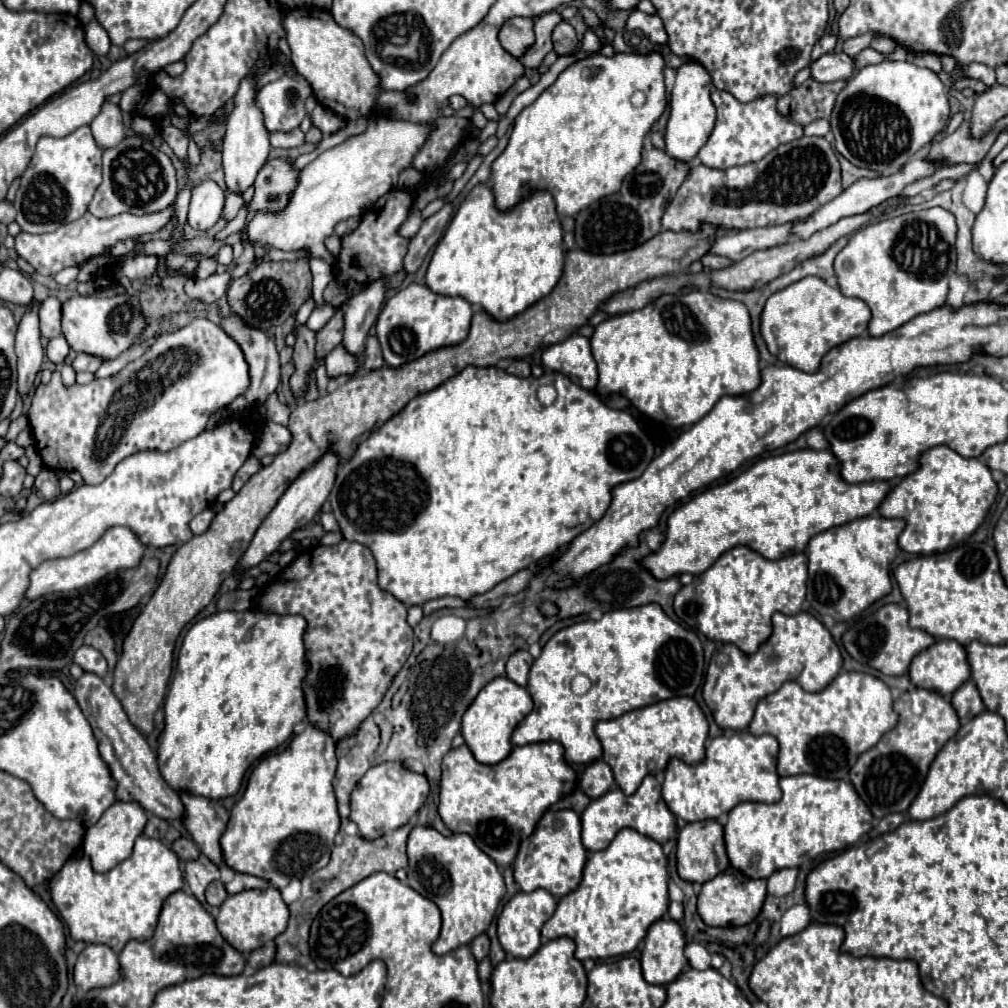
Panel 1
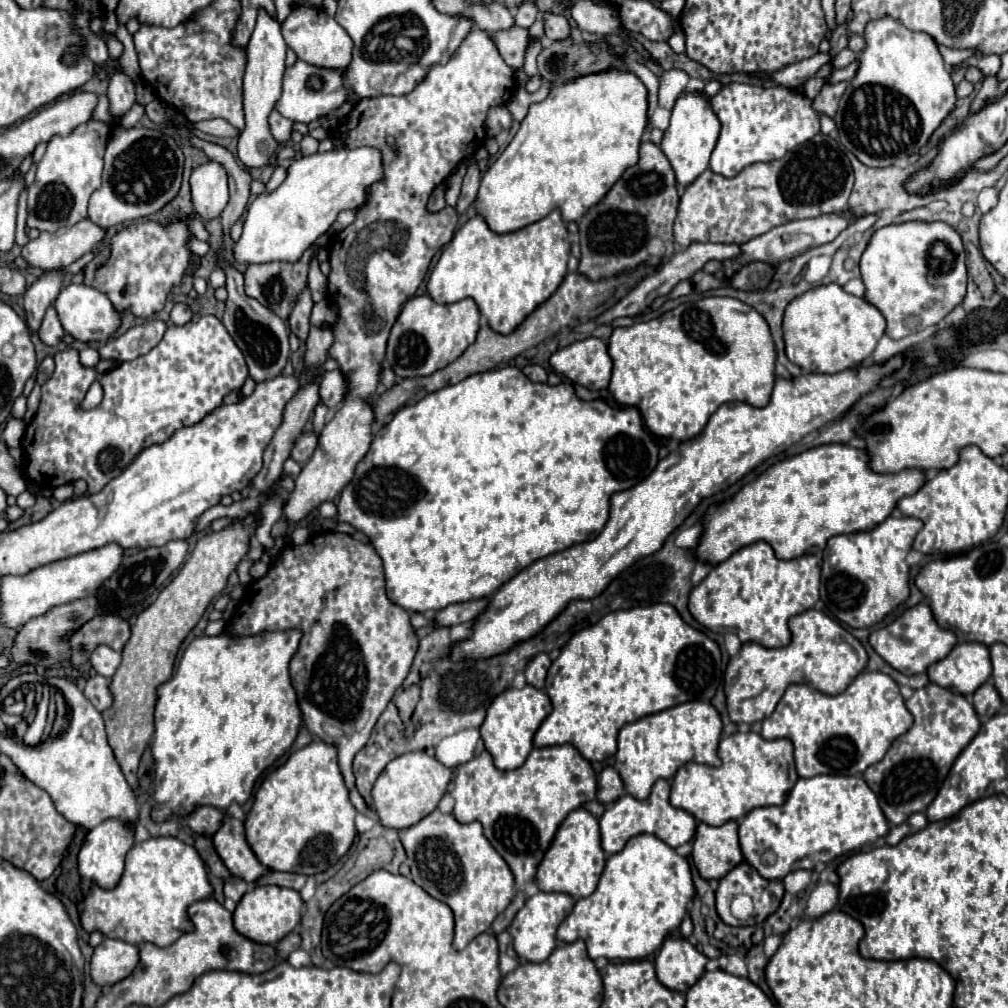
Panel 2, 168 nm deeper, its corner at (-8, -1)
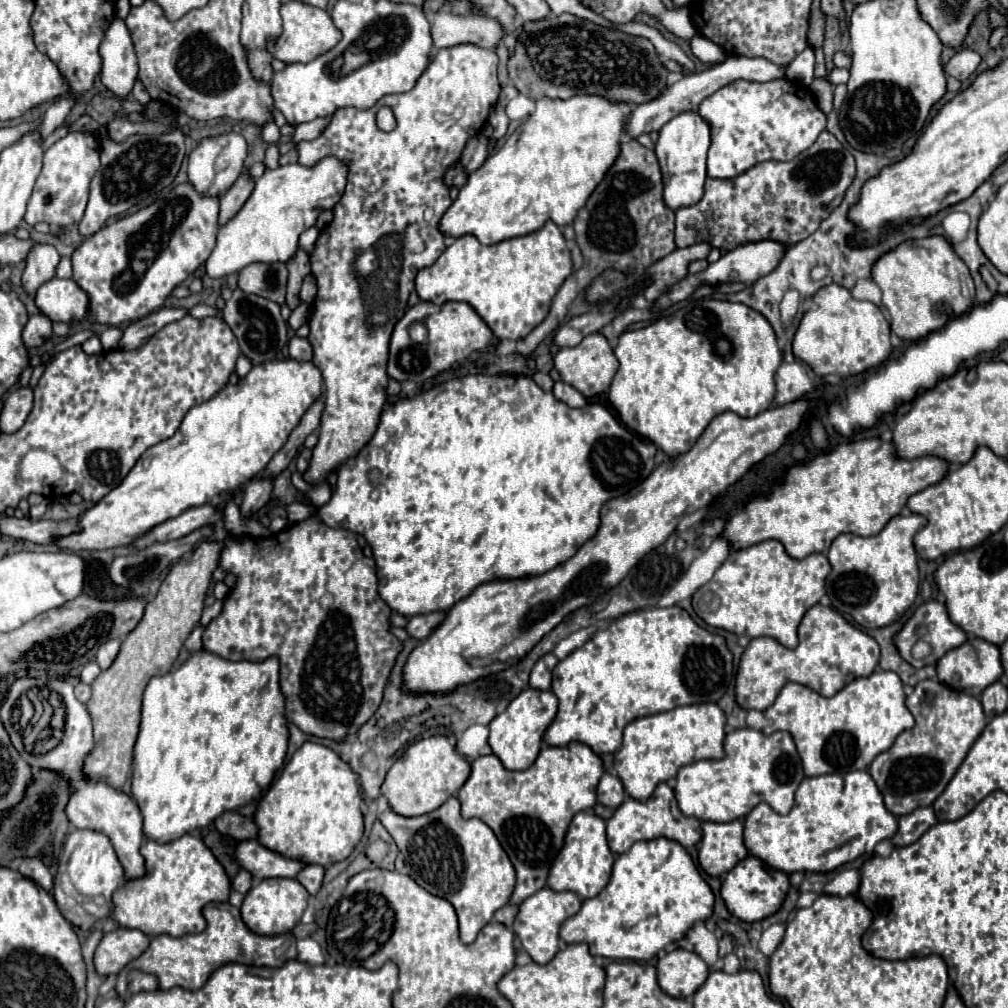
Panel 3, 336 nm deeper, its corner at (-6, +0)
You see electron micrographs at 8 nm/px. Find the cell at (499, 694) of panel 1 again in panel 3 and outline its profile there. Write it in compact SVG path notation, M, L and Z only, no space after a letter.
M531 687L525 689L517 699L511 701L505 713L497 715L489 723L489 745L493 753L511 771L521 771L531 767L541 751L543 733L551 725L555 715L557 715L557 697L551 691L537 691Z

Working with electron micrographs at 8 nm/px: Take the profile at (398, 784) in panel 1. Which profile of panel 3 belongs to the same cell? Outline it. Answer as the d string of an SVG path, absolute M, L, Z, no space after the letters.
M433 735L413 743L403 759L399 759L387 773L381 793L389 799L395 813L405 817L425 815L441 807L449 797L457 795L459 787L469 779L471 761L455 749L455 743L447 735Z

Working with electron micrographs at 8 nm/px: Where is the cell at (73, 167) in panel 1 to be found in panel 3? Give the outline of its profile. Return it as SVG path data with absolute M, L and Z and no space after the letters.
M69 133L53 143L43 157L43 171L35 183L33 195L27 205L25 221L35 225L39 221L51 227L67 227L79 223L89 197L89 183L99 169L99 143L89 133Z

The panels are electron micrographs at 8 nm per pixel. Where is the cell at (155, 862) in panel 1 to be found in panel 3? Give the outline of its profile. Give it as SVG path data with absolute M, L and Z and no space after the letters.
M183 835L167 845L147 841L141 855L145 857L147 875L139 881L127 881L115 891L113 919L121 927L141 929L145 935L167 933L181 937L201 933L207 927L203 907L211 901L227 901L231 893L231 881L211 849L199 837Z

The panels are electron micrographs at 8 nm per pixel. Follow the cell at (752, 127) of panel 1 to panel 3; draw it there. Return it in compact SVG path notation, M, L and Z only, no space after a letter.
M737 79L703 99L697 113L711 127L707 175L715 179L737 177L769 159L791 161L809 149L825 129L825 113L817 107L813 93L789 79L767 83Z

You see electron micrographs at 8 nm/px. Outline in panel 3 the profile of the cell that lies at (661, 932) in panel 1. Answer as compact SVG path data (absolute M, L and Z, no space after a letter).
M675 949L657 963L657 981L661 989L675 999L689 999L707 979L709 965L691 951Z

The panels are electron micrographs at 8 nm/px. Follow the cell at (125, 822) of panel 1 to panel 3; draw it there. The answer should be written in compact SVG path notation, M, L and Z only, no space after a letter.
M75 829L69 833L63 853L59 857L59 869L55 875L53 899L63 913L63 917L79 927L81 931L89 931L95 923L107 917L113 911L113 893L123 883L123 867L113 851L107 835L97 831L81 831Z

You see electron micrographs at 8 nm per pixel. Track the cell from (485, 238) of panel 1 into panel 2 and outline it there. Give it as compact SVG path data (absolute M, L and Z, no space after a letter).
M557 208L545 218L507 234L493 232L485 218L475 214L443 250L429 276L427 292L439 304L459 302L465 296L473 298L489 326L495 332L509 334L559 288L567 274L567 260L569 232Z

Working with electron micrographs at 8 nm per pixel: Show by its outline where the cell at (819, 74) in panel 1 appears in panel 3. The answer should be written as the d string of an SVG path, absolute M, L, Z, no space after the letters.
M727 55L725 61L709 67L703 73L689 73L685 75L681 81L673 83L671 87L667 87L667 91L663 91L657 99L637 105L631 111L631 117L625 123L625 133L629 137L637 137L643 133L651 133L651 131L659 131L669 119L673 119L675 115L683 113L683 111L695 111L699 107L699 103L713 95L717 89L733 83L735 79L747 79L747 81L773 81L773 79L781 79L785 77L785 67L775 65L763 57L743 57L743 55Z

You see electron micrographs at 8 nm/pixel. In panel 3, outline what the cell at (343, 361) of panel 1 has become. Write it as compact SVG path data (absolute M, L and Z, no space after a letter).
M291 337L289 339L289 355L297 361L311 361L313 359L313 349L309 345L307 339L301 339L301 337Z

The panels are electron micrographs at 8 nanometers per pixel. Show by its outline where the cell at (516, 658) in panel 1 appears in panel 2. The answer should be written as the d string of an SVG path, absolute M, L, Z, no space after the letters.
M537 654L533 656L527 666L525 666L525 678L527 678L527 684L535 686L535 688L543 688L545 684L545 674L547 674L547 668L551 666L551 660L547 654Z

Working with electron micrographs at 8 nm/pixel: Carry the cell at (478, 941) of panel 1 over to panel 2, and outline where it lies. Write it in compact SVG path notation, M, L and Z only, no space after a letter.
M571 744L533 748L525 764L515 770L495 768L491 754L487 750L471 758L467 764L459 766L451 790L451 796L455 800L453 816L461 824L469 824L473 820L483 824L487 840L509 864L517 884L517 896L507 906L507 910L497 916L497 920L491 926L495 936L507 930L515 914L523 908L523 888L529 880L535 878L535 868L547 852L555 836L555 830L559 828L563 818L571 810L579 808L583 802L593 800L595 790L597 776L591 764Z

